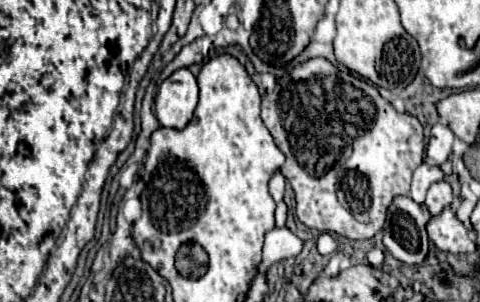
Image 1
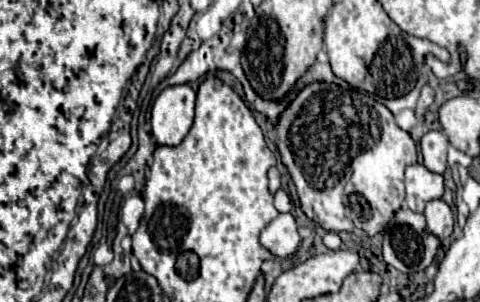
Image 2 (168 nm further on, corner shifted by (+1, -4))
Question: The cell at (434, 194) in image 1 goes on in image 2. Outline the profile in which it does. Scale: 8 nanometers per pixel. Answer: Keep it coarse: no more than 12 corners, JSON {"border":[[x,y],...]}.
{"border":[[432,200],[424,210],[428,230],[448,238],[454,228],[452,210],[444,200]]}

